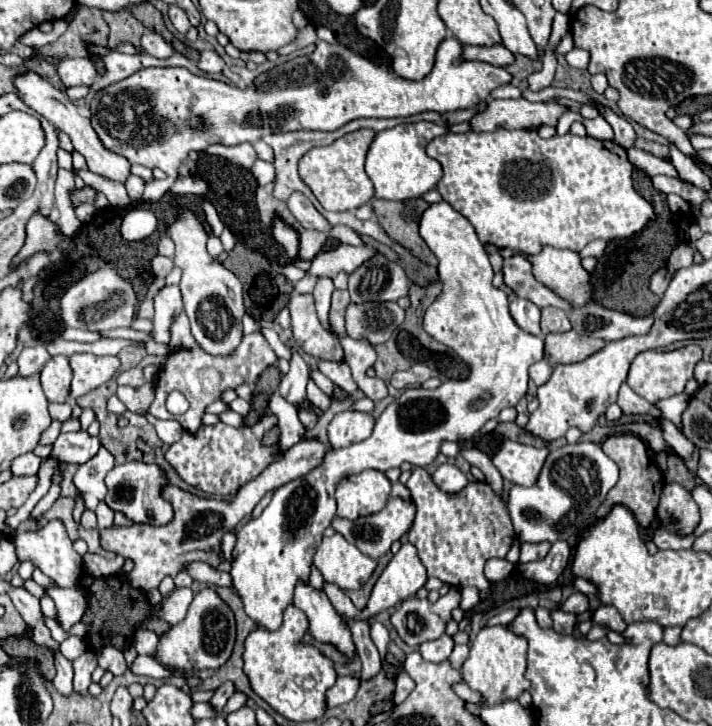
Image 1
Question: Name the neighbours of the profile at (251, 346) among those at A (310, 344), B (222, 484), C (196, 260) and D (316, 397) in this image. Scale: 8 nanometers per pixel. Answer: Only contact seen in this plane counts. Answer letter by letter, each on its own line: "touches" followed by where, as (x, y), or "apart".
A: apart
B: touches (193, 433)
C: touches (220, 355)
D: apart

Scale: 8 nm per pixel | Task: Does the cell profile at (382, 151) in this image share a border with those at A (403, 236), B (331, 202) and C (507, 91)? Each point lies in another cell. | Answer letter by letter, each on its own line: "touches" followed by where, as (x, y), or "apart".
A: touches (397, 200)
B: touches (366, 170)
C: apart

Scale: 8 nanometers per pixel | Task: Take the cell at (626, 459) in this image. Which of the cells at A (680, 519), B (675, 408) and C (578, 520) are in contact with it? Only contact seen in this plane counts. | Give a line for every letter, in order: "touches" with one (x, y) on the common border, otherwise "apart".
A: touches (659, 499)
B: apart
C: touches (616, 480)

